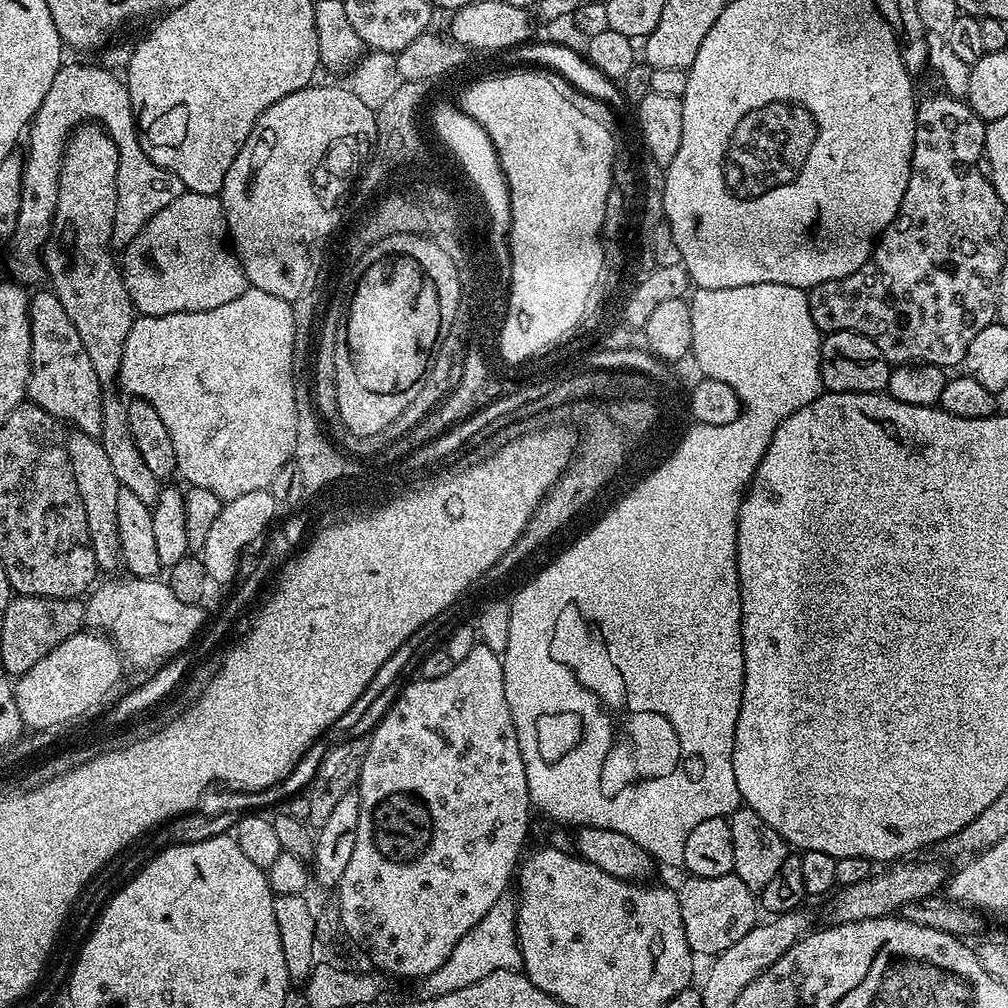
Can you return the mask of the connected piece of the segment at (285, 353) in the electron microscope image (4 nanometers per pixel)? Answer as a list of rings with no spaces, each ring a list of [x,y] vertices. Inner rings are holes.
[[[251,286],[241,296],[234,298],[234,302],[218,306],[218,310],[179,312],[165,316],[137,315],[130,326],[130,334],[126,334],[126,346],[122,346],[122,366],[118,383],[129,397],[149,400],[154,407],[160,409],[162,422],[166,422],[166,430],[170,430],[170,442],[174,442],[176,472],[184,475],[189,485],[202,486],[202,490],[211,490],[212,493],[218,494],[222,502],[227,502],[238,498],[238,494],[250,494],[250,490],[271,489],[274,474],[278,474],[280,467],[293,459],[295,426],[298,421],[296,413],[298,381],[292,373],[292,363],[296,360],[296,337],[298,331],[291,303],[274,294],[266,294],[266,290],[258,290]]]

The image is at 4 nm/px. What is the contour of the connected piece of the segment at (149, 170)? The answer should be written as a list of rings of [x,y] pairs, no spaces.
[[[61,63],[42,106],[38,106],[35,118],[26,132],[28,152],[24,156],[24,173],[22,174],[22,202],[18,210],[18,222],[12,235],[10,253],[12,252],[12,272],[21,285],[29,286],[42,272],[42,249],[52,231],[52,219],[56,209],[55,195],[36,196],[36,168],[43,164],[58,162],[64,157],[64,148],[68,138],[79,124],[95,122],[102,125],[114,138],[118,146],[118,182],[116,183],[116,217],[114,218],[113,241],[117,245],[129,244],[137,234],[174,198],[185,192],[182,178],[154,162],[142,150],[136,130],[136,113],[134,102],[128,93],[127,83],[120,80],[115,71],[96,64]]]

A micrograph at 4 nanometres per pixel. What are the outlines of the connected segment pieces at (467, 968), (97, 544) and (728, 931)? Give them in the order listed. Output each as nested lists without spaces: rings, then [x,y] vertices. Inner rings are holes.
[[[505,898],[494,902],[494,906],[482,914],[482,922],[473,926],[462,942],[454,946],[450,958],[446,958],[438,970],[423,977],[425,997],[450,994],[454,990],[474,986],[474,982],[482,982],[482,978],[486,978],[486,974],[494,974],[494,970],[516,970],[521,967],[520,947],[516,941],[516,904],[510,900]]]
[[[72,430],[67,433],[67,446],[70,458],[70,467],[73,470],[77,492],[82,500],[83,509],[86,512],[86,525],[90,536],[90,546],[93,547],[94,558],[101,573],[112,572],[121,567],[120,539],[118,538],[118,494],[121,486],[114,469],[110,467],[110,461],[106,450],[102,450],[99,439],[90,434]]]
[[[735,874],[722,878],[702,878],[689,875],[688,880],[675,889],[678,906],[682,910],[682,930],[686,930],[686,942],[691,946],[697,957],[721,956],[734,942],[746,938],[750,929],[758,923],[758,896],[757,893],[742,882]]]

